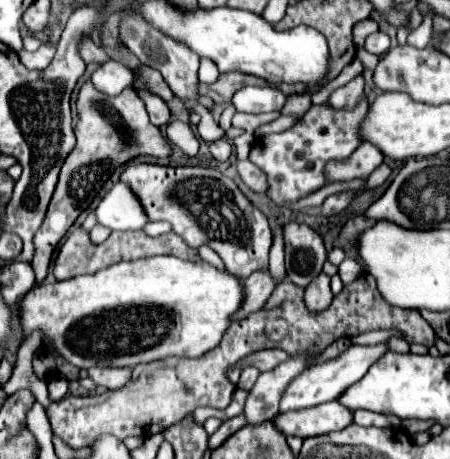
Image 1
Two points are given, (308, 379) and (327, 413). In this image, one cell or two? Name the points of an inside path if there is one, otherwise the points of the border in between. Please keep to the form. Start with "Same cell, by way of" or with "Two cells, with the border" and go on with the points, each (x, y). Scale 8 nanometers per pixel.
Two cells, with the border (280, 413), (302, 410), (303, 408), (312, 408), (313, 406), (318, 406), (319, 404), (336, 401)

